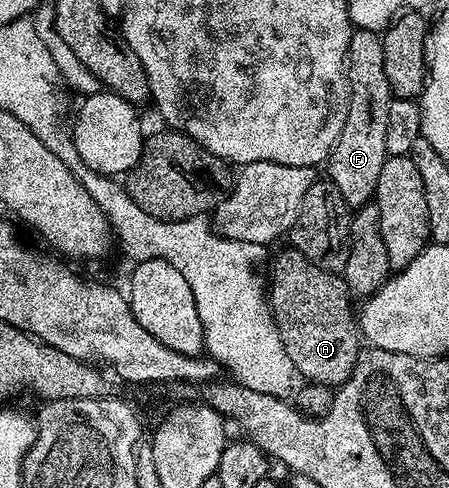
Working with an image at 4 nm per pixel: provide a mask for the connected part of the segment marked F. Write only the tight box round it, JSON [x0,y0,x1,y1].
[326,30,393,209]

